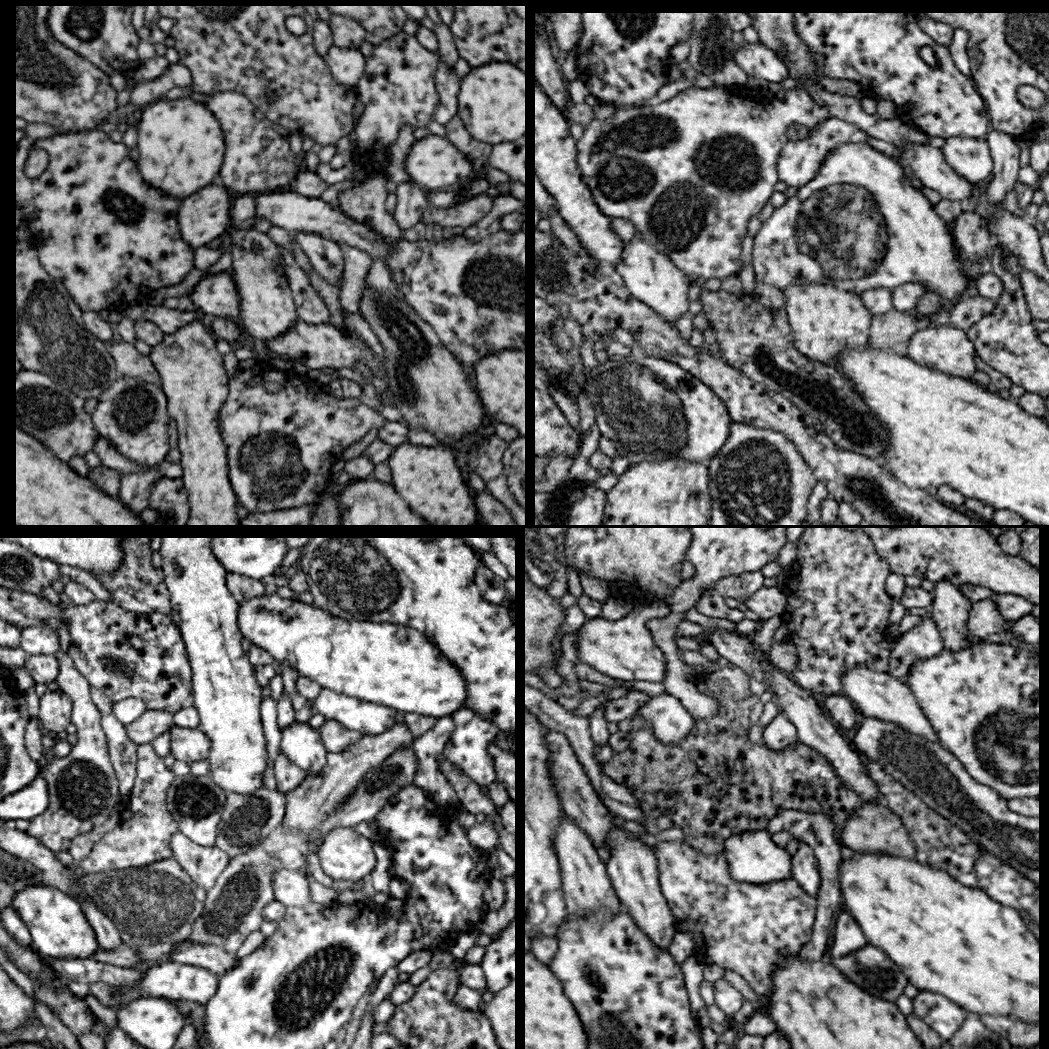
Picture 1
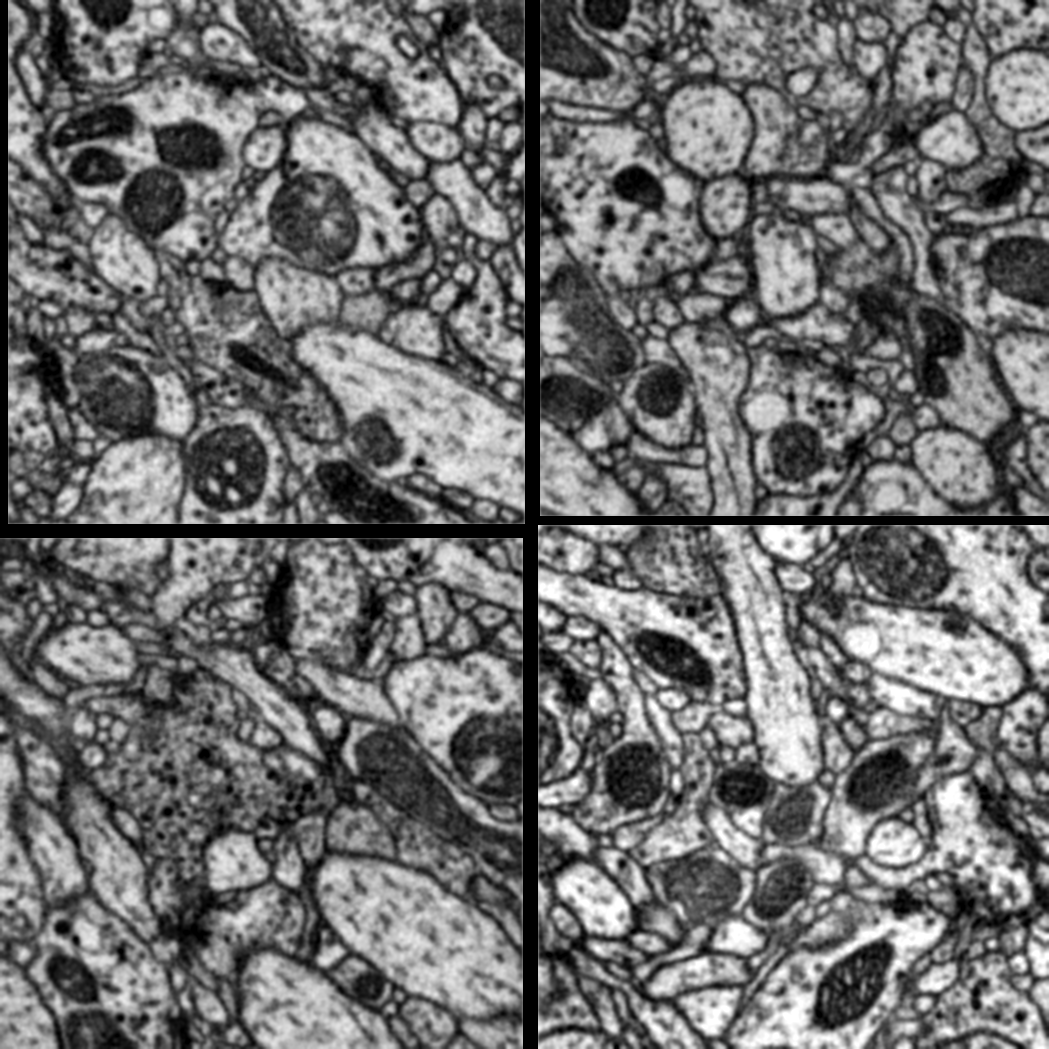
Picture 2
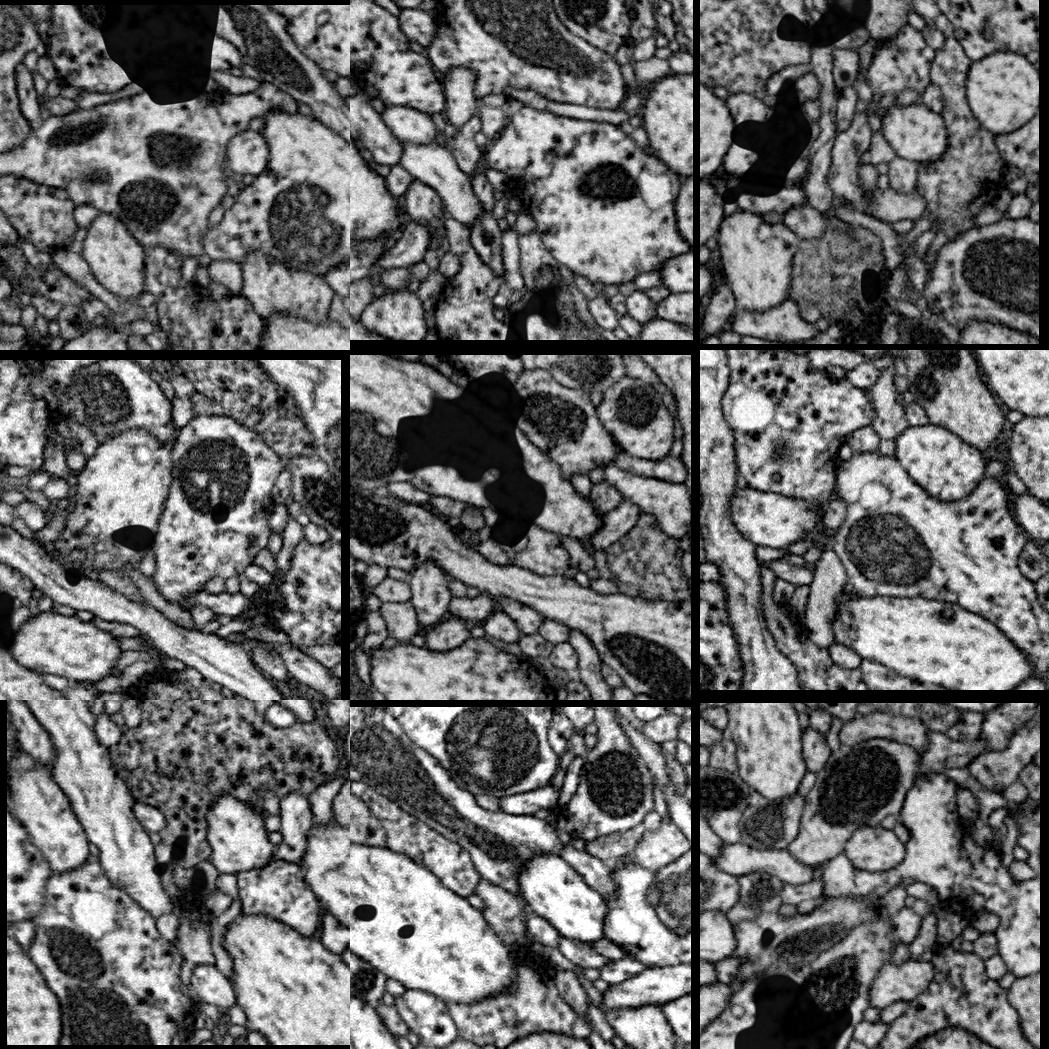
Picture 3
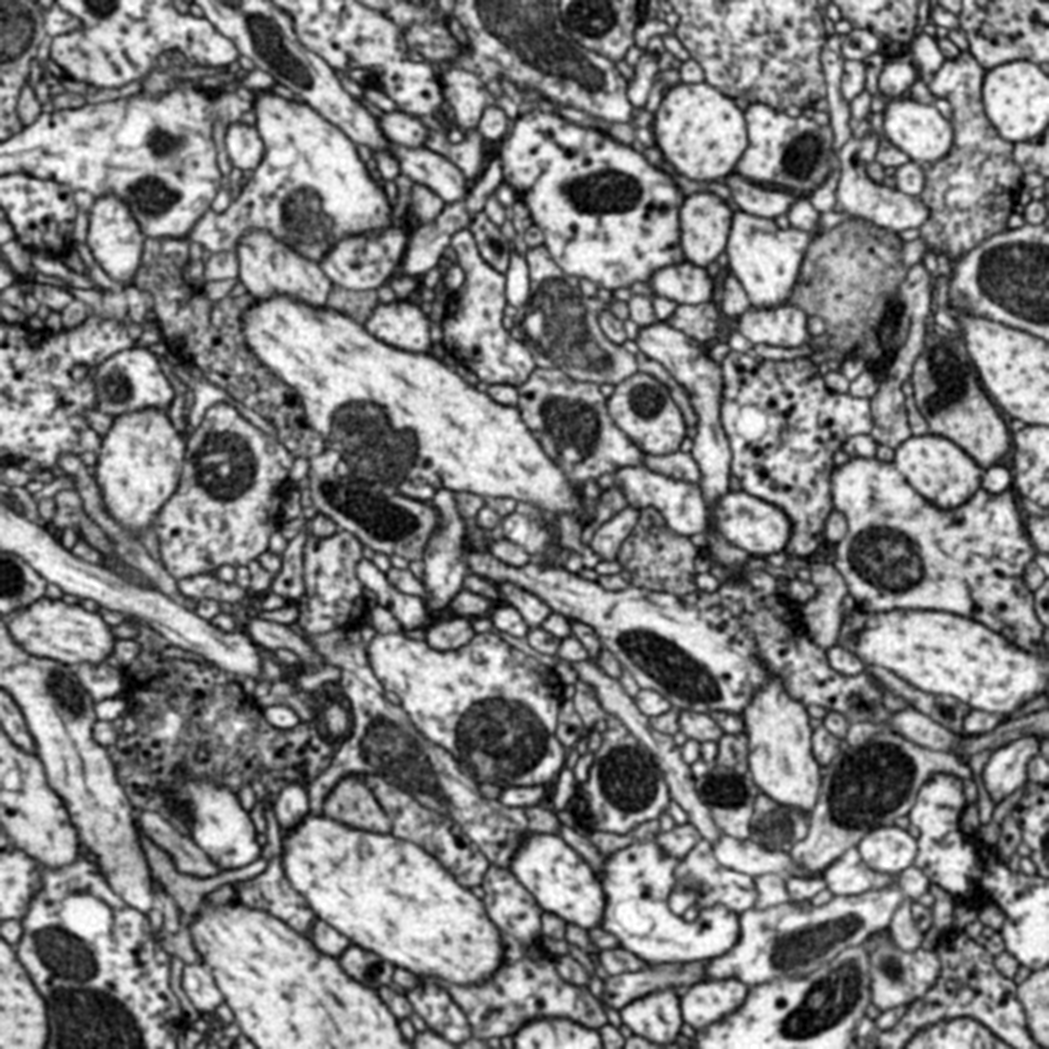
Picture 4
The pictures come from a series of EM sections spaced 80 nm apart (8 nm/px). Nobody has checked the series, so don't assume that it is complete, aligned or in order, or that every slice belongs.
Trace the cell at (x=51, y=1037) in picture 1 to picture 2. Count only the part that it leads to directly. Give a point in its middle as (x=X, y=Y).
(x=599, y=996)

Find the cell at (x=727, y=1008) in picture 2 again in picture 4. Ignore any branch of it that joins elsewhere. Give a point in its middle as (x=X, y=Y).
(x=708, y=1002)

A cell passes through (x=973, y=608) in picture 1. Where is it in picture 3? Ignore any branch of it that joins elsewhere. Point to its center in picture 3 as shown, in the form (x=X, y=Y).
(x=450, y=634)

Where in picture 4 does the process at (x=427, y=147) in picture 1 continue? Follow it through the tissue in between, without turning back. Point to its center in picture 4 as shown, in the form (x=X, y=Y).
(x=918, y=130)

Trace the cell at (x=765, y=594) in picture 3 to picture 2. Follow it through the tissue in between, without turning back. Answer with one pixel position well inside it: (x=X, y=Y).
(x=815, y=663)

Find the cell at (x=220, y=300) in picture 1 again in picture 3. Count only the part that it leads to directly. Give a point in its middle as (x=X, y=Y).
(x=687, y=273)

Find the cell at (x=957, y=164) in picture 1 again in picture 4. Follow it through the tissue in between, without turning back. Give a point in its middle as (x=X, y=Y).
(x=400, y=129)

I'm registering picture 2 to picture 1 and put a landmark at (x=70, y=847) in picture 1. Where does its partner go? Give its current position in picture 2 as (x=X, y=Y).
(x=618, y=834)

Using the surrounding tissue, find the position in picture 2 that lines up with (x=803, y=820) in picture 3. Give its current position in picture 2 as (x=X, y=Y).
(x=826, y=817)

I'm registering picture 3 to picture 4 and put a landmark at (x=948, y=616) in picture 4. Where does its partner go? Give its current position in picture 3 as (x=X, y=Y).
(x=948, y=606)

